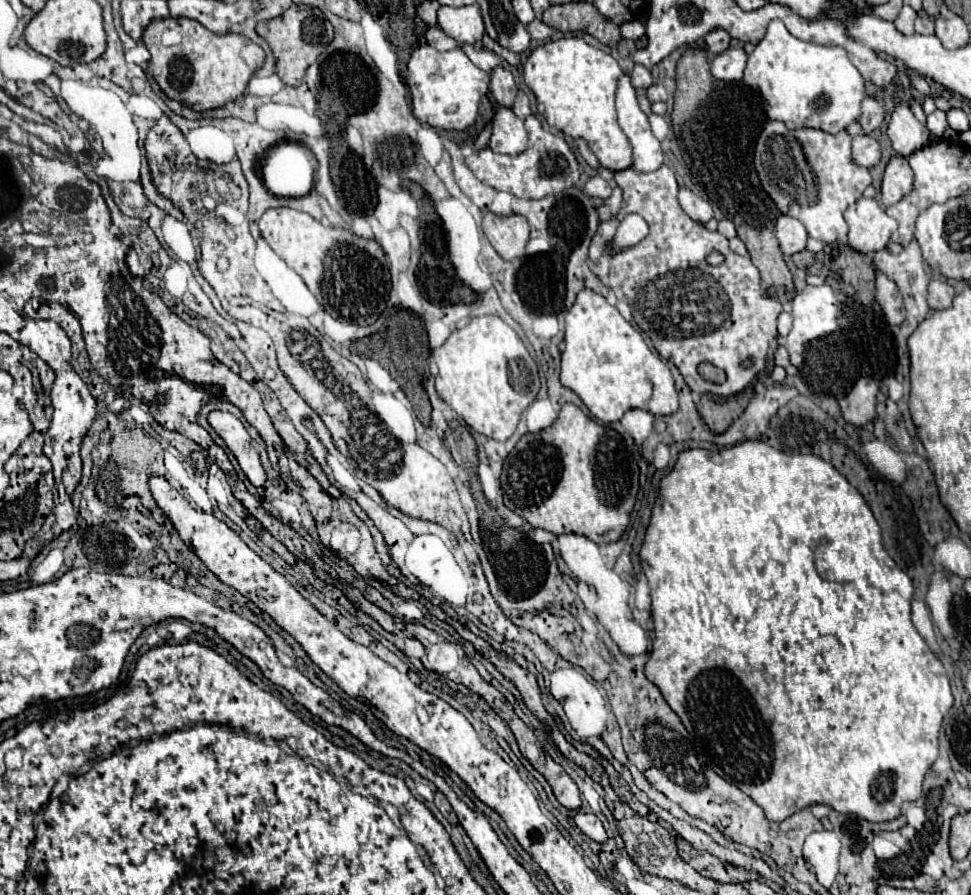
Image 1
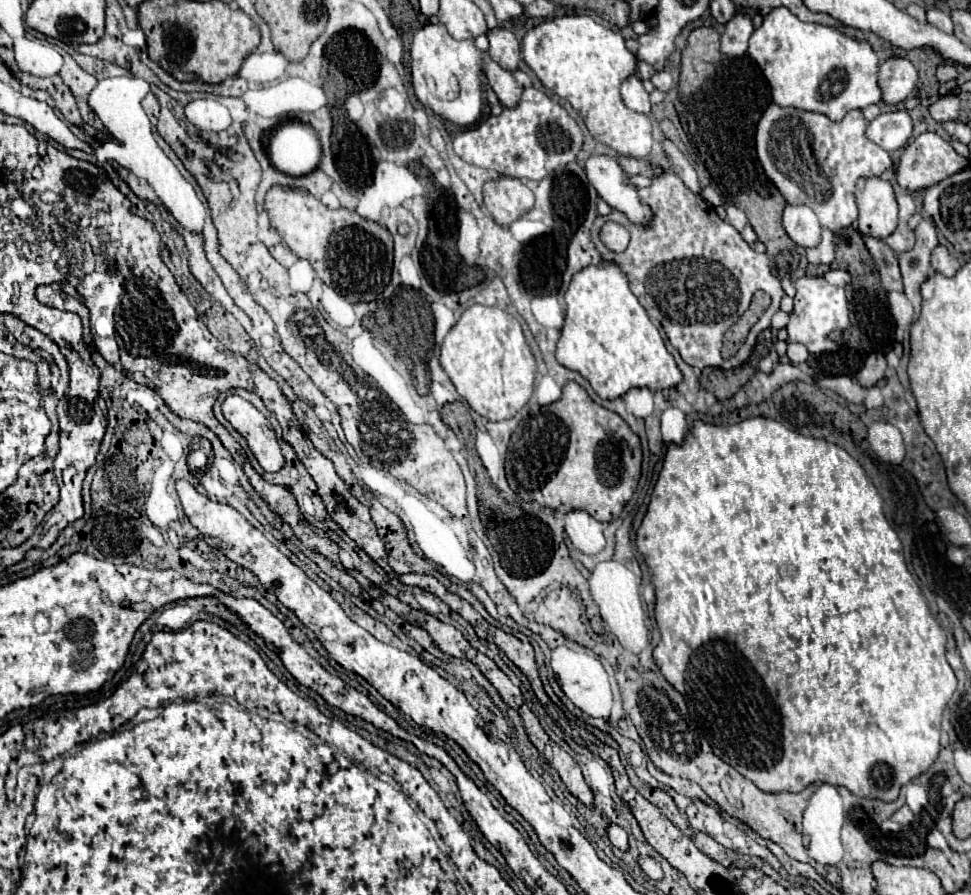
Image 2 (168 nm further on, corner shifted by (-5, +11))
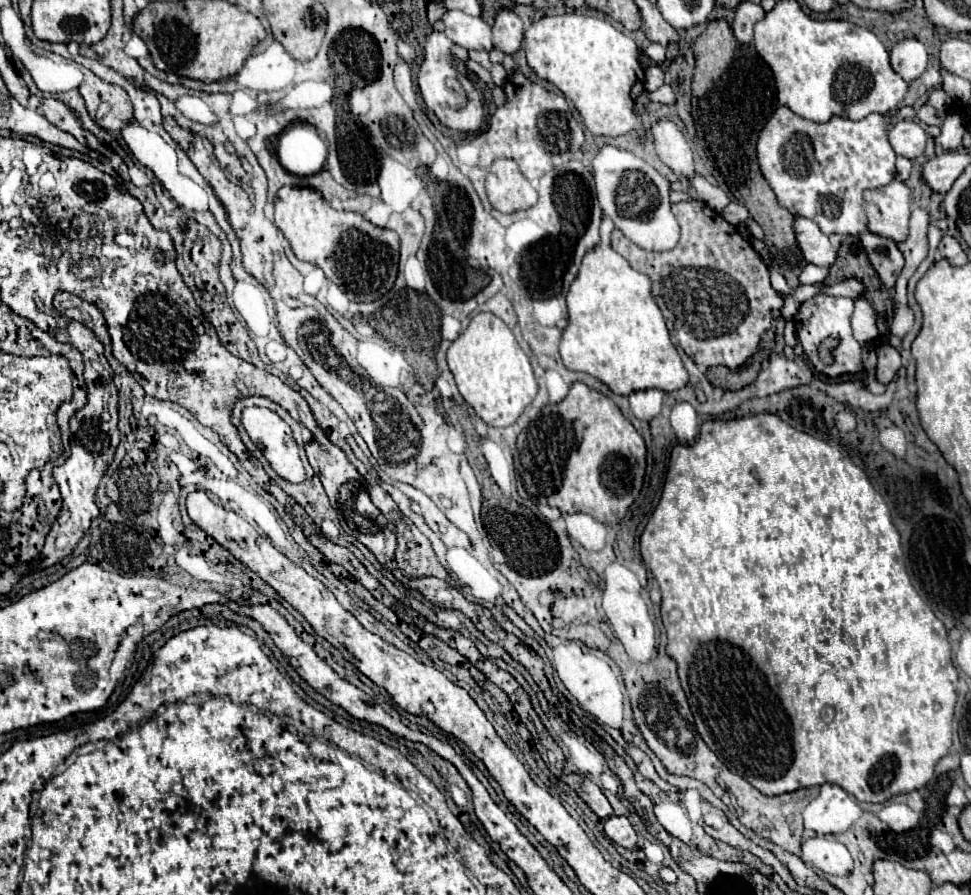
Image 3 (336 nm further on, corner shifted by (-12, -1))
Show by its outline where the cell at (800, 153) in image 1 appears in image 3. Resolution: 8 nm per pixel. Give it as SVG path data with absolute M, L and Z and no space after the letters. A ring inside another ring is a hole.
M779 106L767 120L765 128L757 140L757 158L765 180L771 184L779 204L787 208L793 216L803 216L821 228L823 234L849 234L857 236L867 228L867 216L863 210L865 188L881 188L895 178L895 150L887 140L889 126L883 114L869 114L863 120L849 120L843 116L833 116L825 124L817 124L793 114L787 106Z

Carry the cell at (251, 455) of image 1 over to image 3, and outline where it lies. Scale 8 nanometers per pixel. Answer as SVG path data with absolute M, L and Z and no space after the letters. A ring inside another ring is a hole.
M245 408L243 410L243 426L245 430L249 432L251 440L263 450L265 458L269 460L271 468L285 480L289 482L303 482L307 478L305 474L305 468L303 468L303 462L299 458L299 446L293 438L293 432L289 428L289 424L279 418L273 410L269 408Z

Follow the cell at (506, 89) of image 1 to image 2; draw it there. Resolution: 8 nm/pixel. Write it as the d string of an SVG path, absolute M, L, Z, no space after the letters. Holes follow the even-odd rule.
M498 26L486 36L490 40L490 58L494 58L494 62L498 62L498 66L502 66L504 70L516 72L520 68L520 44L516 36L506 26Z

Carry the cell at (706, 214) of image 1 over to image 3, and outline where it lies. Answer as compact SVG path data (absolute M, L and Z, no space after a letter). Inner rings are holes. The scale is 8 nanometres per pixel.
M661 118L655 124L651 124L649 134L653 136L655 152L661 158L661 162L665 162L675 174L693 178L693 150L679 126L667 118Z

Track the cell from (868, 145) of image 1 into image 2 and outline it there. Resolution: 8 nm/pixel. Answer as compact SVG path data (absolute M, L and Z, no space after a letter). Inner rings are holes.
M890 112L890 114L880 114L876 120L872 120L866 128L866 136L882 146L886 152L902 148L908 138L912 136L912 120L908 112Z

